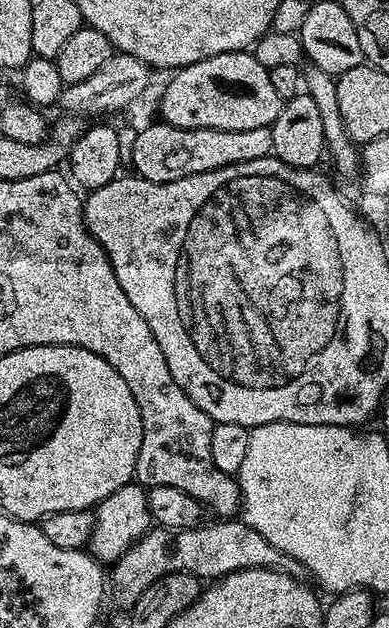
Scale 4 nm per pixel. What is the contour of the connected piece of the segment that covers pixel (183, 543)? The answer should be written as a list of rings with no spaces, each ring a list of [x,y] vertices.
[[[213,520],[186,530],[166,530],[150,528],[119,561],[111,566],[111,598],[125,608],[132,608],[135,600],[151,584],[155,584],[165,574],[174,574],[186,570],[188,574],[202,580],[216,580],[236,570],[263,568],[264,570],[282,570],[284,574],[294,576],[302,573],[301,565],[291,556],[279,552],[240,520]]]

